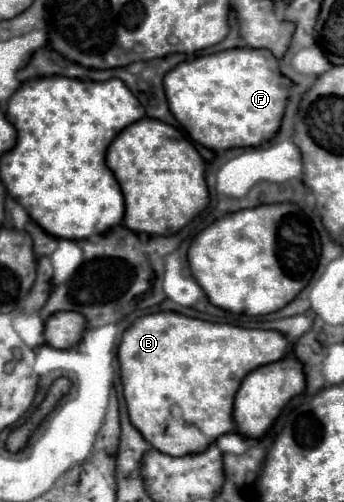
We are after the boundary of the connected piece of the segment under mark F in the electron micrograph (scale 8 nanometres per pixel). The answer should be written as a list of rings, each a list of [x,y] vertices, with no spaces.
[[[226,49],[212,55],[202,55],[192,61],[178,63],[164,75],[164,91],[168,107],[176,121],[186,129],[192,141],[208,149],[232,149],[232,147],[260,147],[270,141],[284,117],[290,79],[286,79],[276,59],[266,49]]]

